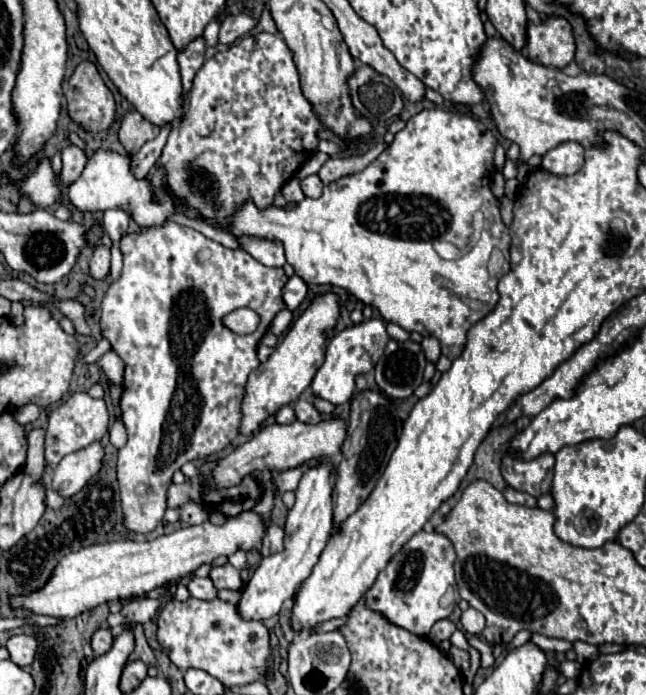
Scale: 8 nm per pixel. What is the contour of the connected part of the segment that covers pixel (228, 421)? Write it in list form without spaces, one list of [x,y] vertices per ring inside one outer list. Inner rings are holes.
[[[164,223],[164,225],[148,227],[148,229],[138,231],[138,233],[126,233],[120,239],[120,251],[122,251],[122,257],[124,257],[122,277],[116,283],[112,283],[110,289],[104,295],[100,325],[102,325],[102,337],[106,337],[112,343],[112,349],[126,363],[120,409],[122,409],[122,419],[124,419],[126,429],[128,429],[128,443],[118,451],[118,483],[120,483],[120,495],[122,495],[122,507],[124,507],[124,523],[132,533],[148,533],[148,531],[154,531],[156,525],[164,517],[166,489],[172,483],[174,471],[178,471],[186,461],[196,461],[196,459],[204,461],[212,453],[218,453],[218,451],[226,449],[232,443],[232,439],[238,435],[238,427],[240,427],[240,419],[242,419],[240,407],[242,407],[242,399],[244,399],[244,393],[246,393],[246,381],[248,381],[248,375],[260,365],[260,361],[256,357],[256,345],[258,345],[258,339],[266,333],[274,315],[280,309],[284,309],[282,289],[284,289],[288,277],[284,275],[284,271],[280,267],[266,267],[260,261],[252,259],[252,255],[248,255],[244,249],[228,249],[228,247],[204,237],[200,231],[196,231],[192,227],[178,225],[178,223]],[[206,253],[208,253],[208,257],[204,261],[200,261],[198,255],[206,255]],[[238,307],[250,307],[260,315],[262,321],[260,321],[260,325],[254,333],[236,335],[222,325],[222,317],[226,313],[238,309]]]

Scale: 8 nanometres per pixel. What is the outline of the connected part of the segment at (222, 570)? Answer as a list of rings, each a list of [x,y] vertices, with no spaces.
[[[230,563],[222,565],[222,567],[214,567],[210,571],[210,579],[216,585],[216,589],[230,589],[230,591],[238,591],[244,581],[240,579],[240,571],[234,569]]]

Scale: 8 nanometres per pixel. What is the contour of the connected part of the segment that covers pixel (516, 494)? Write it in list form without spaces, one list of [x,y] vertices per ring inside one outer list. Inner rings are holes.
[[[506,487],[504,489],[504,497],[506,501],[510,503],[516,503],[516,505],[526,505],[526,507],[536,507],[536,499],[528,493],[522,493],[522,491],[516,491],[512,487]]]

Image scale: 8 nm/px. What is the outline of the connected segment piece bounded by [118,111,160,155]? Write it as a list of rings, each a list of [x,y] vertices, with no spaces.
[[[132,111],[128,113],[124,119],[122,119],[122,127],[120,127],[120,143],[124,145],[124,149],[134,155],[140,151],[140,147],[154,139],[158,135],[160,127],[148,123],[138,111]]]

